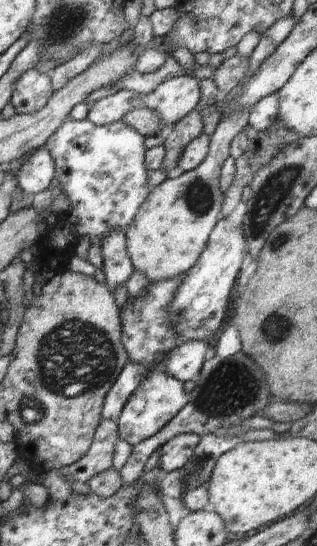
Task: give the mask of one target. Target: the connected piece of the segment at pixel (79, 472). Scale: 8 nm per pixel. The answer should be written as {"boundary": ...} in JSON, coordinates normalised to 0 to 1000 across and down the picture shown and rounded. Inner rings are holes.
{"boundary":[[[319,769],[278,828],[233,850],[186,855],[189,868],[221,883],[278,883],[284,875],[356,857],[360,813],[375,800],[363,769]]]}

